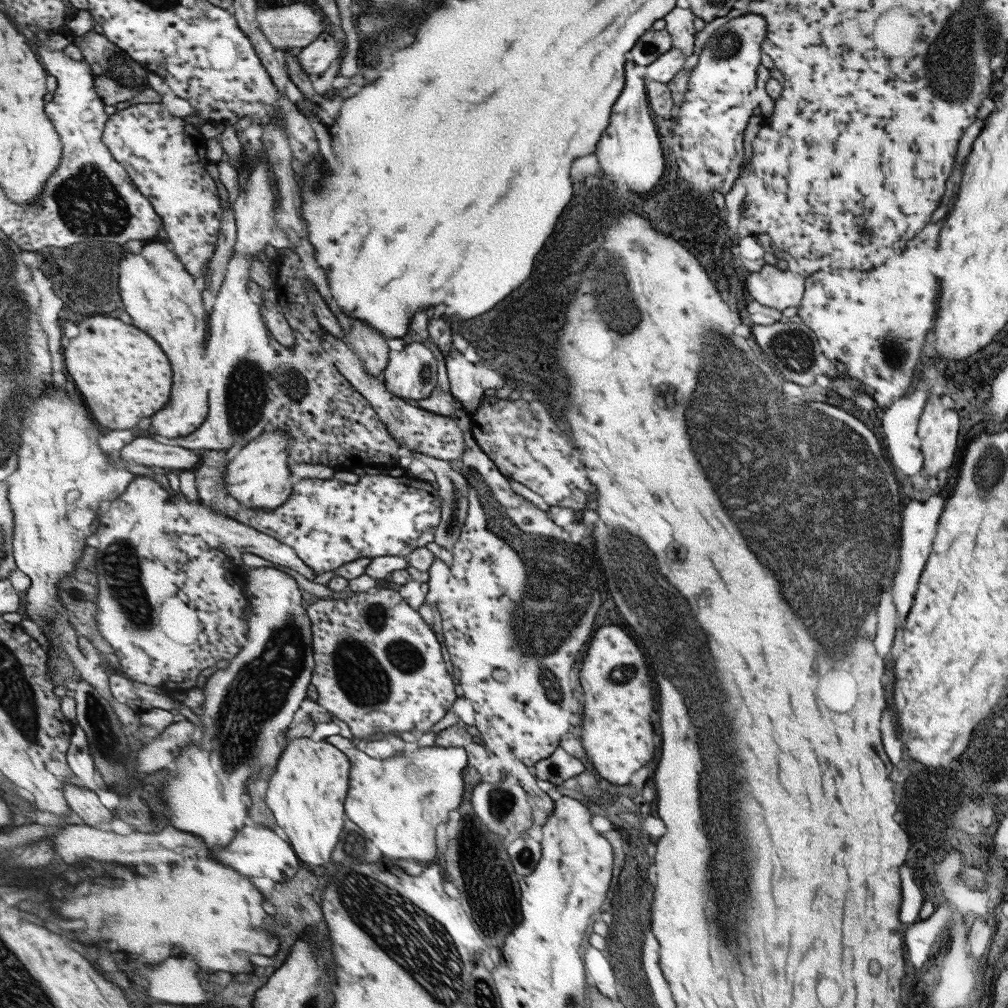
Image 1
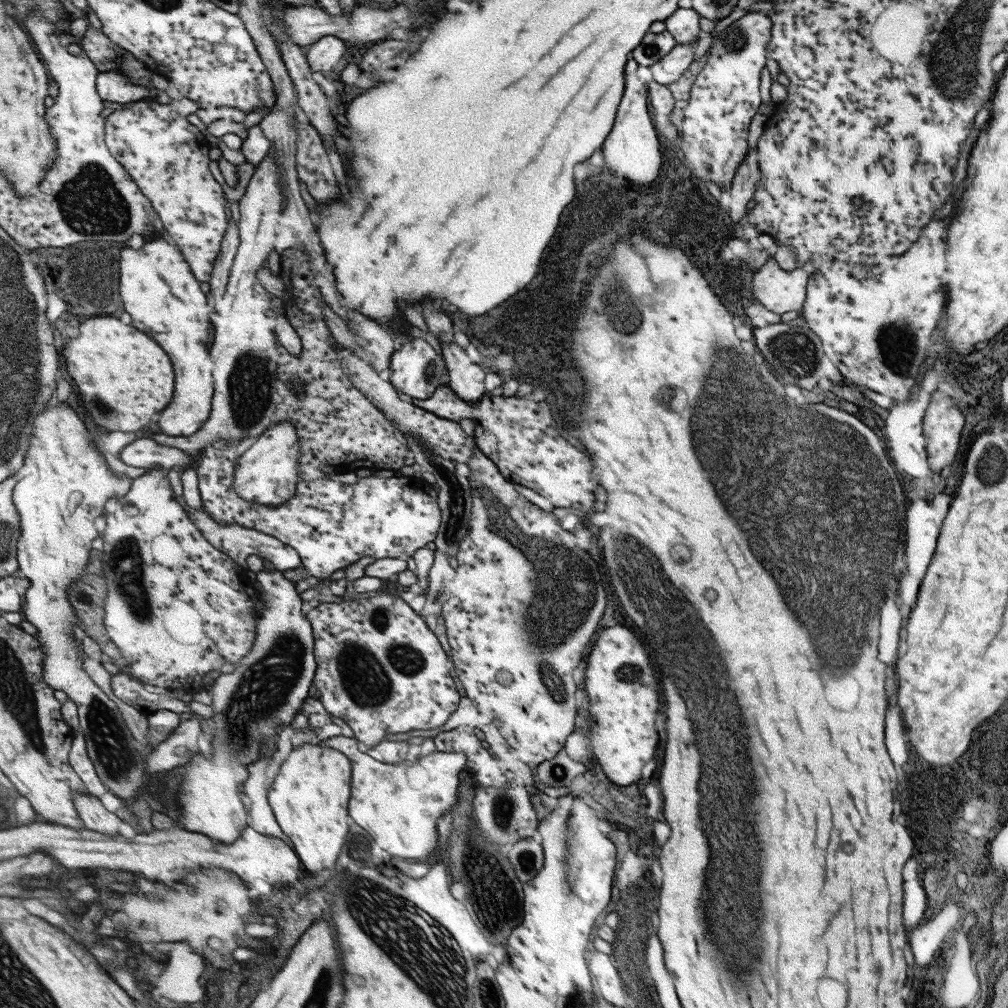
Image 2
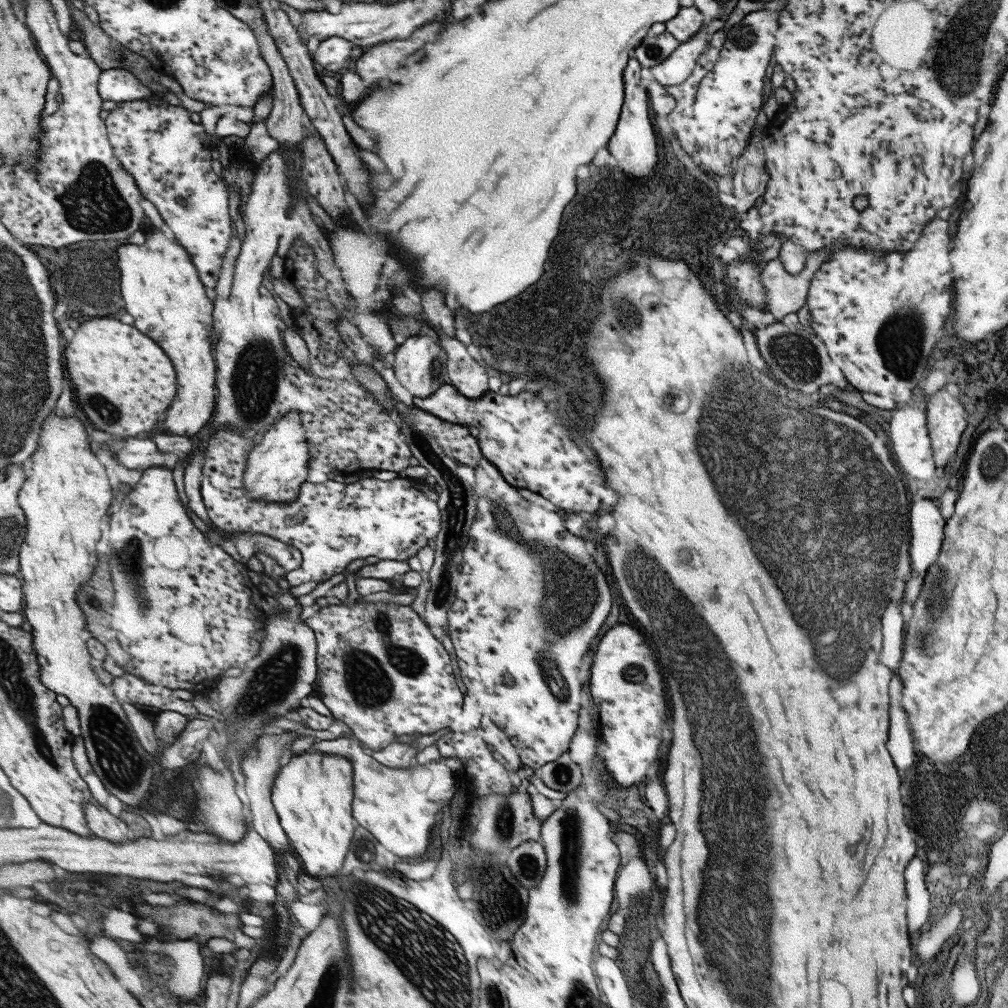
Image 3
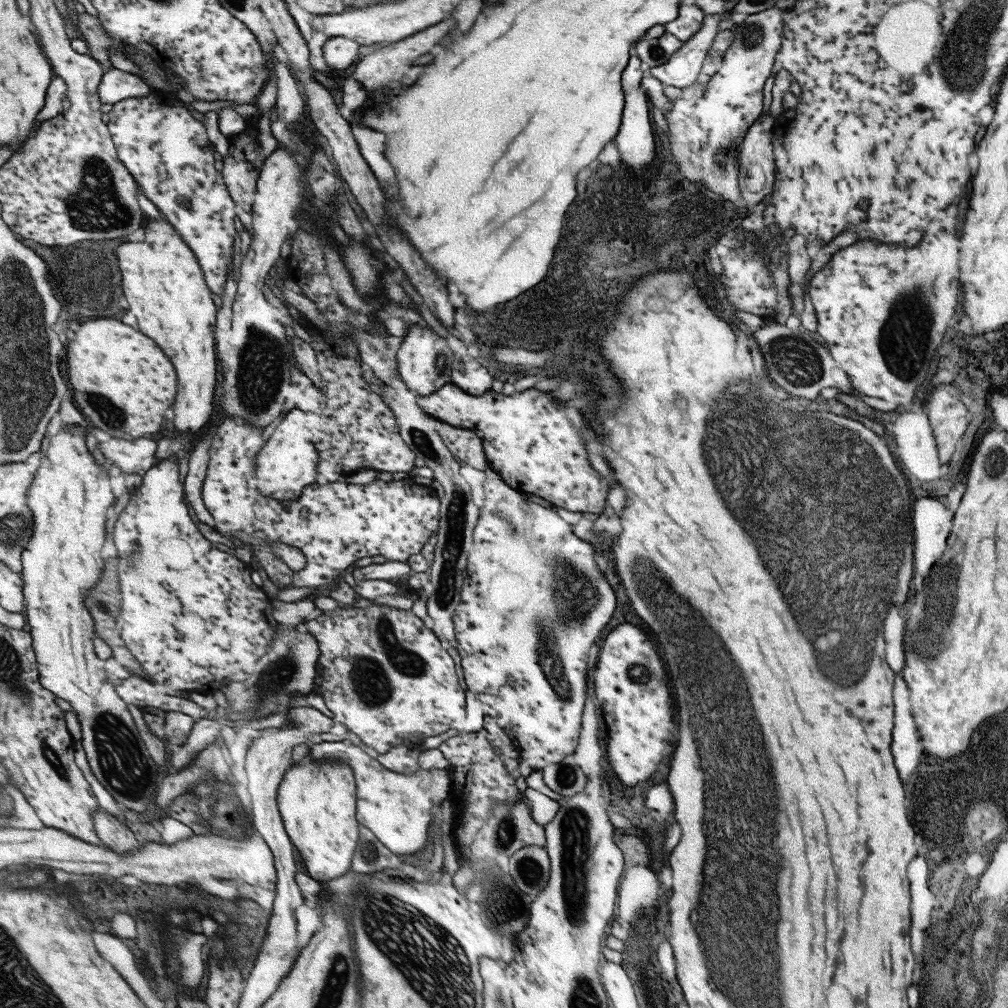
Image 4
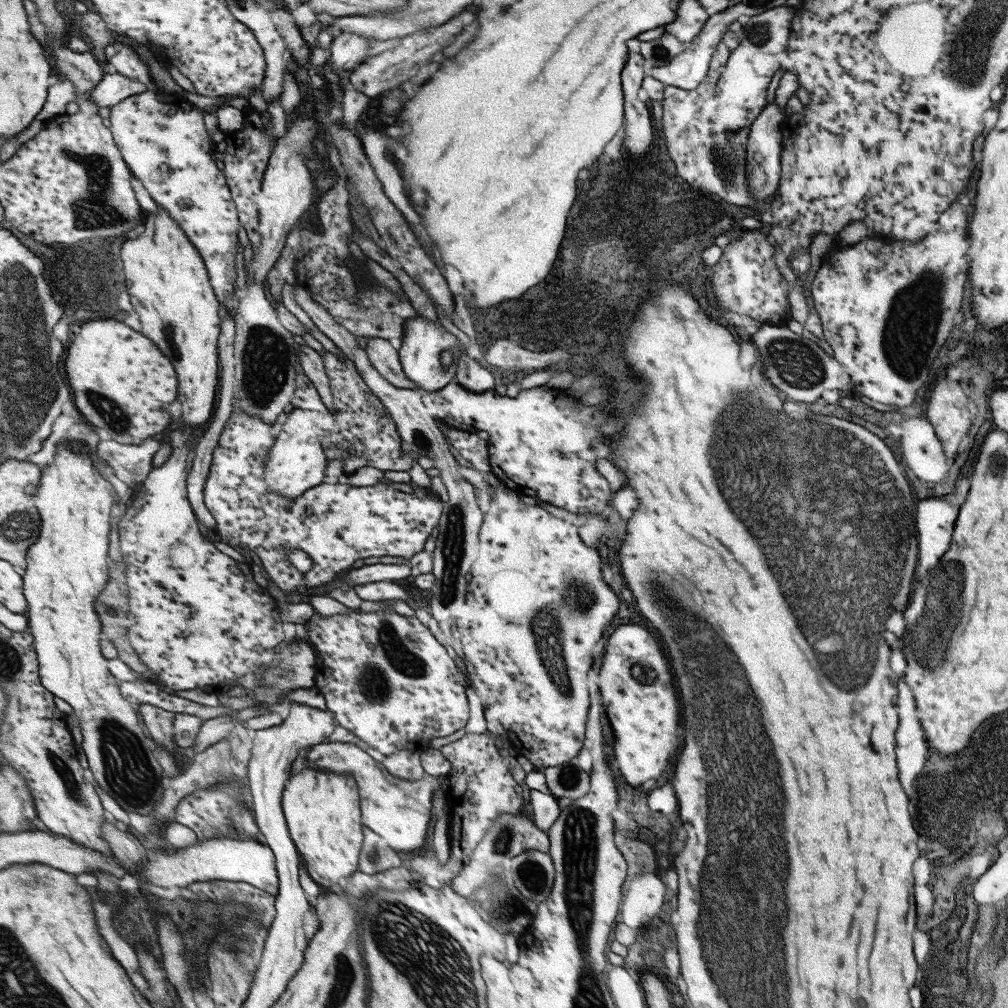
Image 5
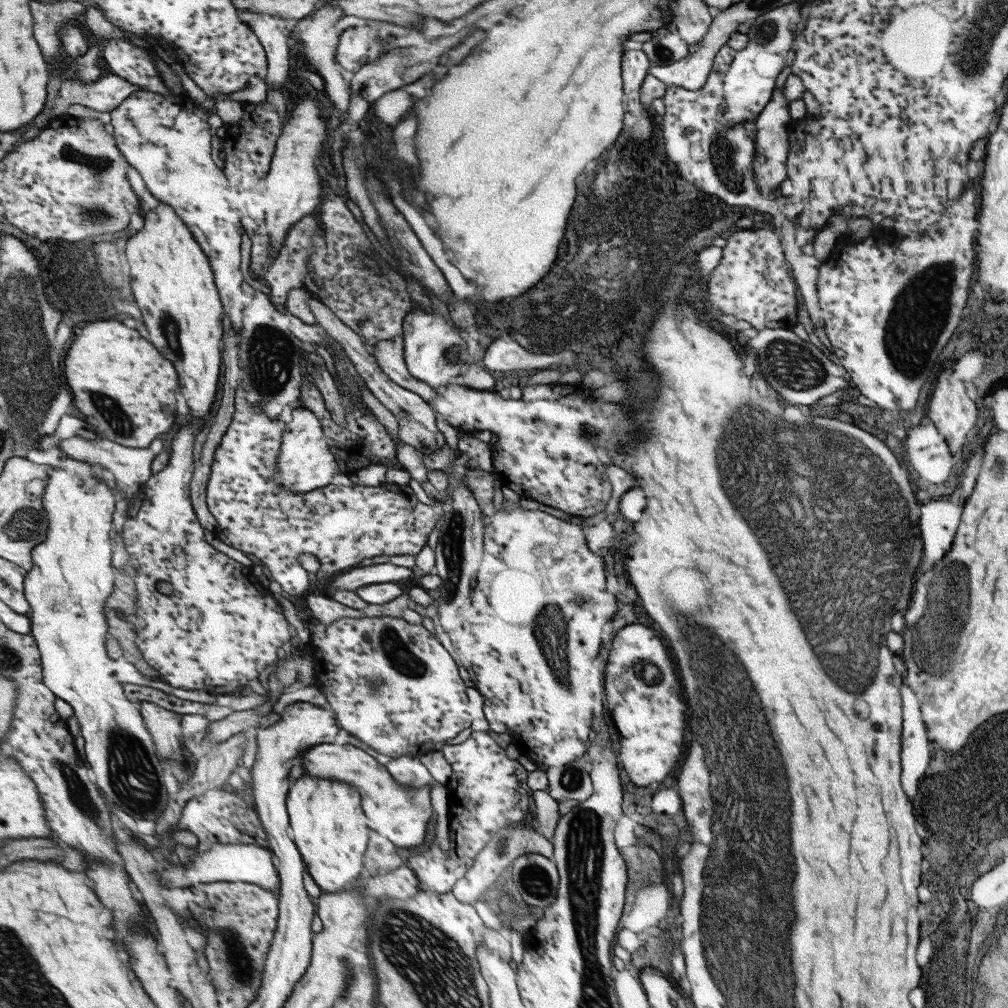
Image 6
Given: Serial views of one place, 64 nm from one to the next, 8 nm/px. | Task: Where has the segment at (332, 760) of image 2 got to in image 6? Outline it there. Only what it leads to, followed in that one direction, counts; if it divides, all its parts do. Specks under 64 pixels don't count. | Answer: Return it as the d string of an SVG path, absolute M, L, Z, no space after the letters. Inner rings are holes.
M306 774L292 783L287 808L291 834L304 858L307 872L319 888L339 893L350 888L361 874L361 858L367 846L367 826L361 812L360 796L352 784Z

